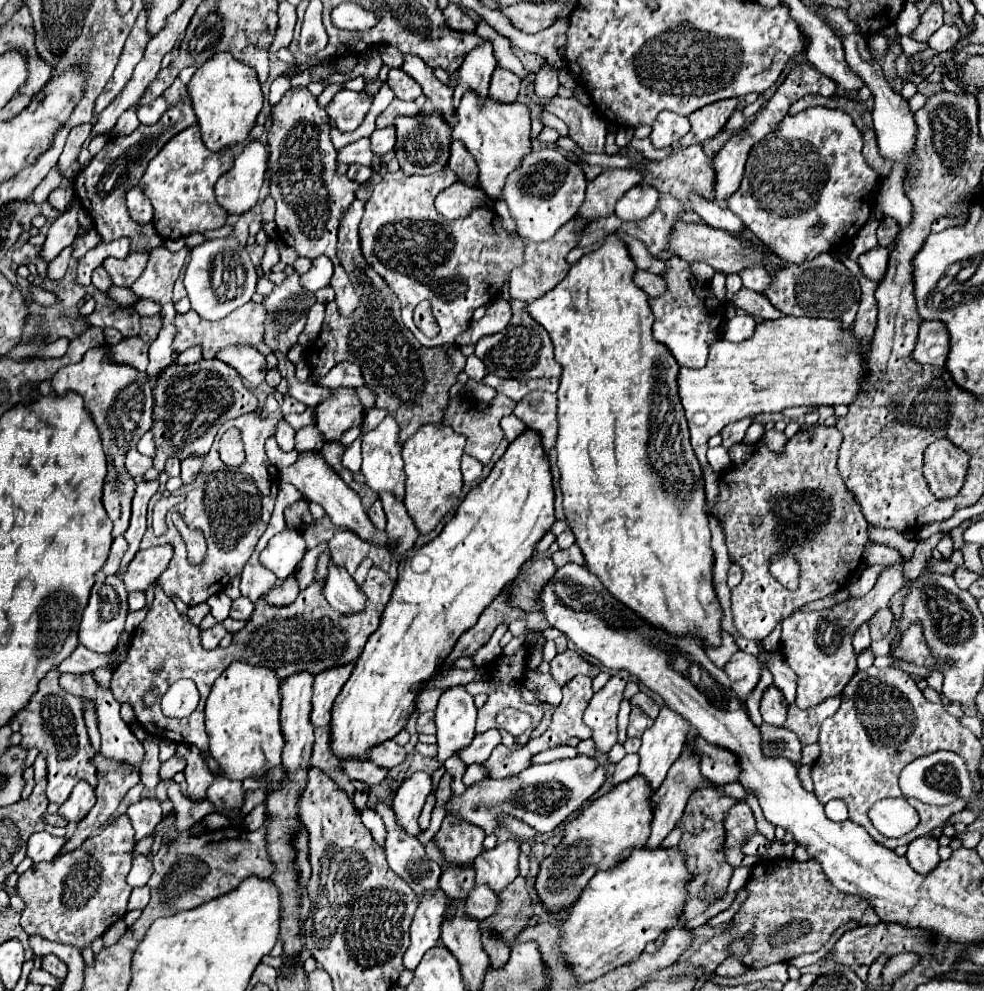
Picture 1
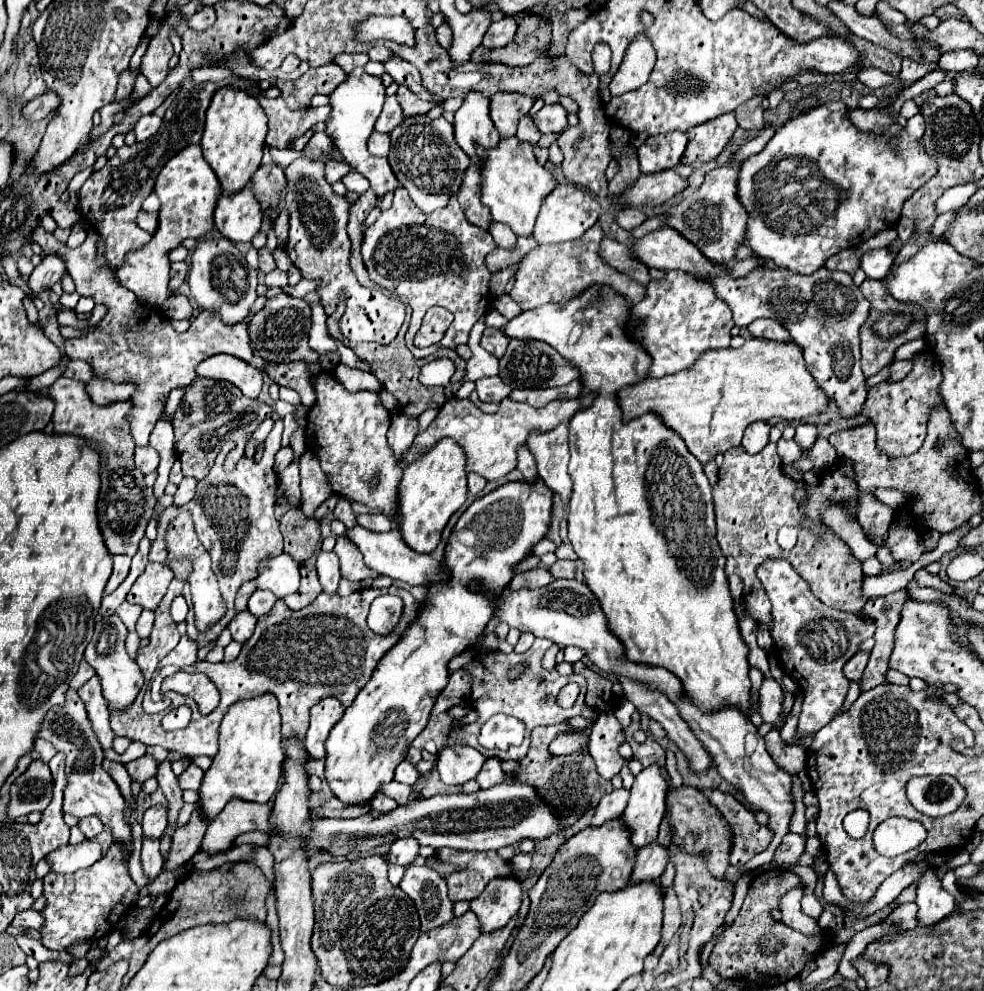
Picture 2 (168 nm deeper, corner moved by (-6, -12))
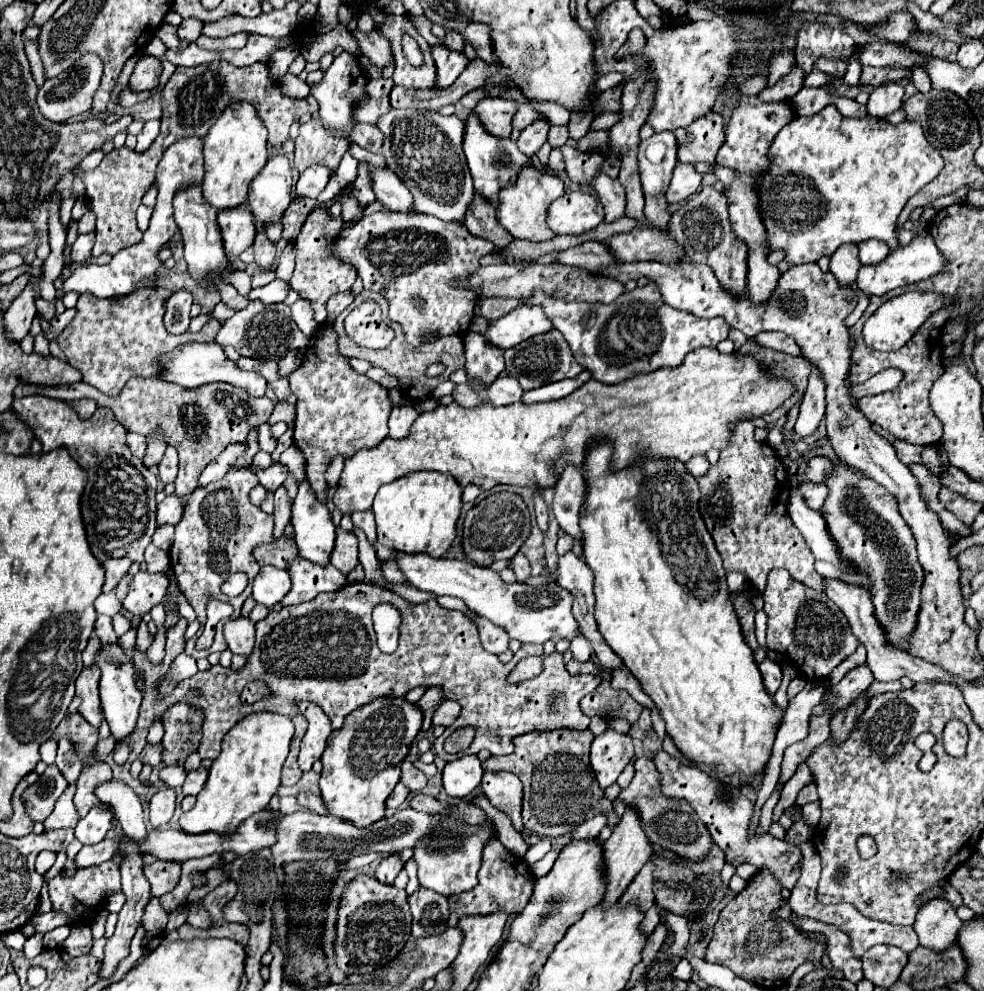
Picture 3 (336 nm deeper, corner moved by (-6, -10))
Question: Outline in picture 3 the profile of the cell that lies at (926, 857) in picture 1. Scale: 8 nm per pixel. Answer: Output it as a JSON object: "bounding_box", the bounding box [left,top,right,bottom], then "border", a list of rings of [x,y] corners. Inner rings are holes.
{"bounding_box":[914,899,960,951],"border":[[[932,899],[924,907],[920,907],[914,923],[920,945],[932,951],[946,951],[956,941],[960,927],[960,917],[944,899]]]}

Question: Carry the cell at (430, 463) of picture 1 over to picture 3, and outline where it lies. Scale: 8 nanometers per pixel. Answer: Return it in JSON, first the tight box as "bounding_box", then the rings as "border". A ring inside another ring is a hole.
{"bounding_box":[374,471,462,563],"border":[[[416,471],[402,479],[396,479],[378,489],[374,497],[376,515],[376,557],[380,563],[388,561],[390,553],[428,553],[440,559],[456,539],[456,523],[462,509],[462,487],[456,487],[456,479],[438,471]]]}

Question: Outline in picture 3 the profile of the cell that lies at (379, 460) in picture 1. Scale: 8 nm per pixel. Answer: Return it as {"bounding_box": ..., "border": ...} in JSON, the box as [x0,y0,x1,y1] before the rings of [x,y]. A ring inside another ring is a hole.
{"bounding_box":[388,407,418,439],"border":[[[394,407],[390,413],[390,421],[388,421],[390,437],[404,439],[416,417],[418,417],[418,411],[414,407]]]}

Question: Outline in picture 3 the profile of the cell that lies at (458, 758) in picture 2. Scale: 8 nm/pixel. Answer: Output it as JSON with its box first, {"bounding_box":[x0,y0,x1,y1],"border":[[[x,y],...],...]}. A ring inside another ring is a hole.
{"bounding_box":[442,757,484,799],"border":[[[462,757],[450,761],[442,771],[444,791],[452,799],[464,799],[480,785],[482,775],[484,771],[480,767],[478,757]]]}

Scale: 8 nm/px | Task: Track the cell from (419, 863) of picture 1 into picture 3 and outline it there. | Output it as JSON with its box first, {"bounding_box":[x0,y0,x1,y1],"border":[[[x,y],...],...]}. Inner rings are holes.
{"bounding_box":[408,887,448,937],"border":[[[420,887],[414,895],[408,897],[410,903],[410,913],[412,913],[412,937],[432,937],[444,933],[448,927],[448,899]]]}

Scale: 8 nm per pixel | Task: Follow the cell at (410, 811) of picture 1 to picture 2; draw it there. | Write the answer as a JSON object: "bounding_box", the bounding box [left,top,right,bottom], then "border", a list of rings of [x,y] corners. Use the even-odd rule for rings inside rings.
{"bounding_box":[390,837,418,865],"border":[[[404,837],[404,839],[396,839],[396,843],[390,845],[390,861],[398,863],[398,865],[408,865],[418,857],[418,841],[412,841],[412,837]]]}

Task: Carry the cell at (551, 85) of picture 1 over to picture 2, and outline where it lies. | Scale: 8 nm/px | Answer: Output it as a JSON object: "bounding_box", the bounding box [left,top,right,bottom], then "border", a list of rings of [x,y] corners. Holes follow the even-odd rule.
{"bounding_box":[536,103,568,133],"border":[[[552,103],[552,105],[544,105],[536,115],[536,127],[542,133],[560,133],[568,127],[568,119],[566,119],[566,109],[560,103]]]}

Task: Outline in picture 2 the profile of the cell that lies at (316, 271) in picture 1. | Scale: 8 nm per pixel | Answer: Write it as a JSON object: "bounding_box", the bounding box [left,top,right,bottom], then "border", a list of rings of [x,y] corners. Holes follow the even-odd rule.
{"bounding_box":[286,279,320,297],"border":[[[302,279],[298,285],[288,285],[286,287],[286,293],[288,295],[294,295],[294,297],[306,297],[308,293],[312,293],[312,291],[316,291],[316,285],[318,285],[320,281],[306,281],[306,279]]]}

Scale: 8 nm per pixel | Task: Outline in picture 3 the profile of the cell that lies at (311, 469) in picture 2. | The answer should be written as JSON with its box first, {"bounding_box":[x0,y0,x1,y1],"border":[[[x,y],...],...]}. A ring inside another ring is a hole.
{"bounding_box":[292,479,336,565],"border":[[[306,479],[300,483],[296,501],[292,505],[292,525],[296,531],[300,557],[318,565],[328,565],[334,549],[336,527],[328,507],[316,501],[316,495]]]}

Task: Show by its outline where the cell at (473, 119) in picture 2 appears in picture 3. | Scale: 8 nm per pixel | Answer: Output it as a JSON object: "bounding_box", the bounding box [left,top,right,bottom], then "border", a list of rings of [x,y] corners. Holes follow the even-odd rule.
{"bounding_box":[464,113,532,203],"border":[[[470,113],[468,123],[466,123],[466,133],[464,133],[464,153],[466,153],[466,161],[468,161],[468,169],[472,173],[472,181],[474,181],[474,189],[478,195],[482,195],[486,201],[490,203],[498,203],[498,193],[500,187],[506,187],[508,183],[512,183],[512,179],[516,179],[516,171],[520,171],[520,167],[524,167],[524,163],[532,163],[532,159],[526,155],[522,155],[516,147],[514,141],[510,139],[500,139],[494,137],[490,133],[486,133],[480,123],[478,117],[474,113]],[[500,155],[506,155],[510,159],[510,163],[502,163],[498,161]]]}

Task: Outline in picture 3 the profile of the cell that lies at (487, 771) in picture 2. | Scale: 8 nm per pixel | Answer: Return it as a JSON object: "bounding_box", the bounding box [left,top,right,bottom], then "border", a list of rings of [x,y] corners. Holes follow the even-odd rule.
{"bounding_box":[482,773,522,831],"border":[[[484,773],[482,789],[490,803],[512,819],[512,825],[522,831],[522,783],[512,773]]]}

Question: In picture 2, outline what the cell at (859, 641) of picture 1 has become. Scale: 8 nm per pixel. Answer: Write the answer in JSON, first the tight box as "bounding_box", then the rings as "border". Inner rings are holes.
{"bounding_box":[844,651,870,679],"border":[[[858,651],[846,665],[844,665],[844,675],[848,679],[860,679],[864,669],[866,669],[866,663],[870,659],[870,653],[868,651]]]}

